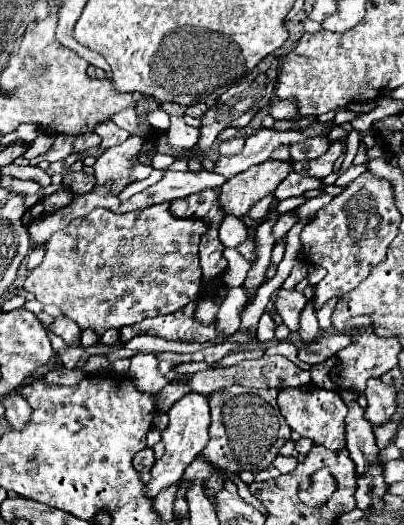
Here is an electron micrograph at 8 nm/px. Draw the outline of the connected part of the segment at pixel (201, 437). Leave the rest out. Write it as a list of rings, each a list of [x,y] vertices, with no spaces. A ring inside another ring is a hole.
[[[191,393],[179,399],[171,409],[169,409],[169,427],[163,431],[163,443],[165,443],[165,455],[153,465],[151,475],[153,481],[147,483],[147,495],[155,497],[163,487],[169,487],[177,481],[181,481],[185,467],[203,451],[203,447],[209,443],[207,429],[211,425],[211,415],[209,415],[209,401],[207,395]]]

